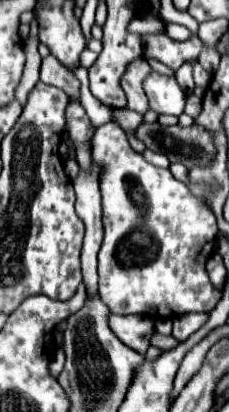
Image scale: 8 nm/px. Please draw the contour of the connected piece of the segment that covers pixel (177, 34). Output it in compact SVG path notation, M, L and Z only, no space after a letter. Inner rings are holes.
M169 23L167 25L167 35L175 41L185 41L191 37L191 31L185 25L177 25L177 23Z

